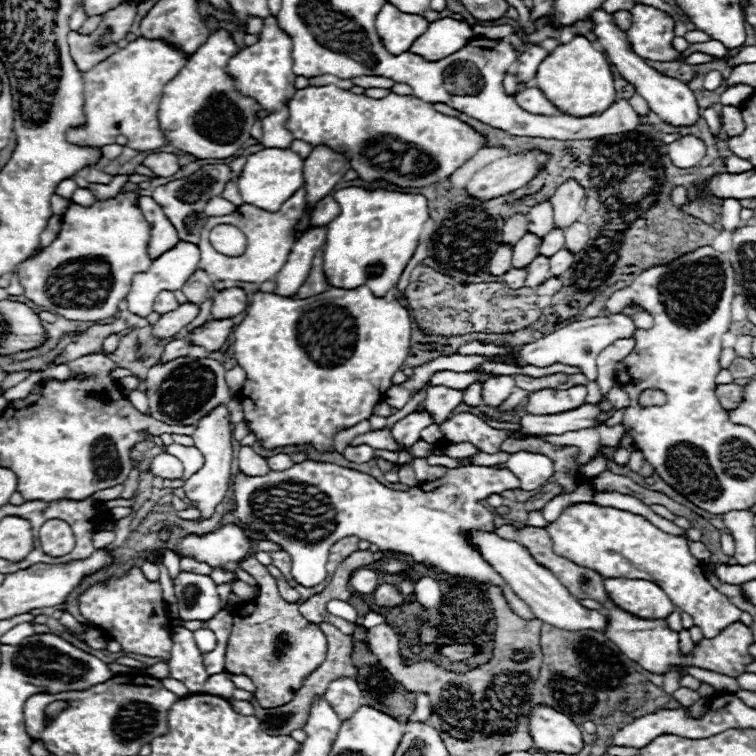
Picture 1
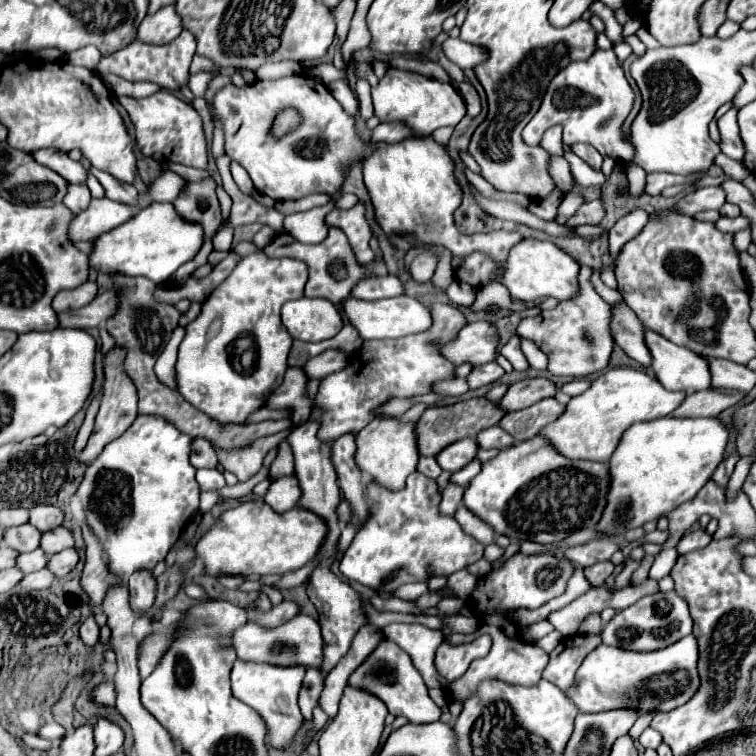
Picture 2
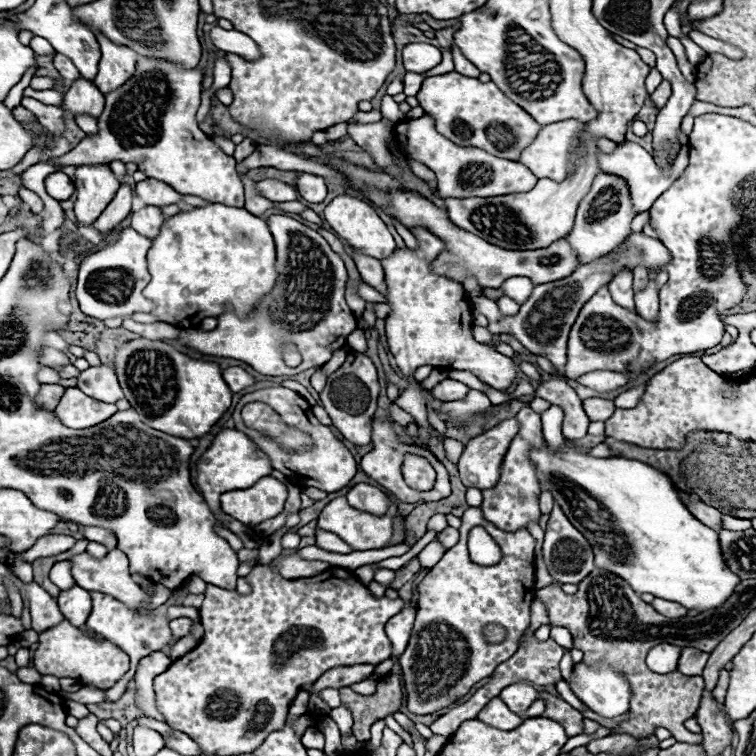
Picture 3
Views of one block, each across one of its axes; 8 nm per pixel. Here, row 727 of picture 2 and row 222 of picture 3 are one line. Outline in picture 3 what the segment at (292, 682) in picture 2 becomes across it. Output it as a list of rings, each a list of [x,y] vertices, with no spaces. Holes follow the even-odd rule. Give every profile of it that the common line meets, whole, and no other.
[[[272,214],[266,222],[276,242],[278,278],[272,290],[246,318],[240,318],[234,306],[228,304],[214,330],[202,332],[186,328],[180,330],[178,340],[202,354],[242,360],[266,376],[294,376],[326,364],[332,352],[344,348],[348,334],[356,330],[356,318],[344,300],[348,272],[342,258],[330,250],[318,232],[284,214]],[[286,344],[298,346],[302,362],[296,368],[286,366],[282,358]]]

